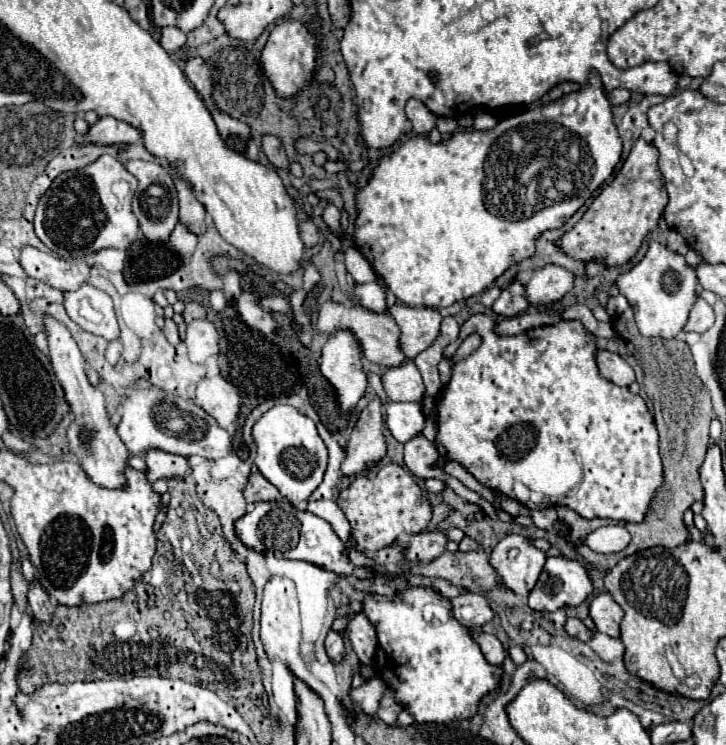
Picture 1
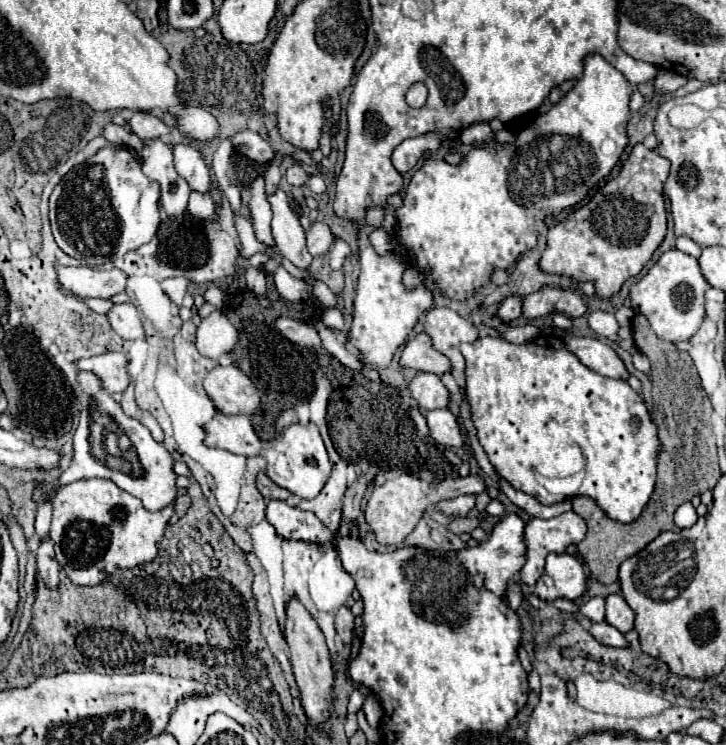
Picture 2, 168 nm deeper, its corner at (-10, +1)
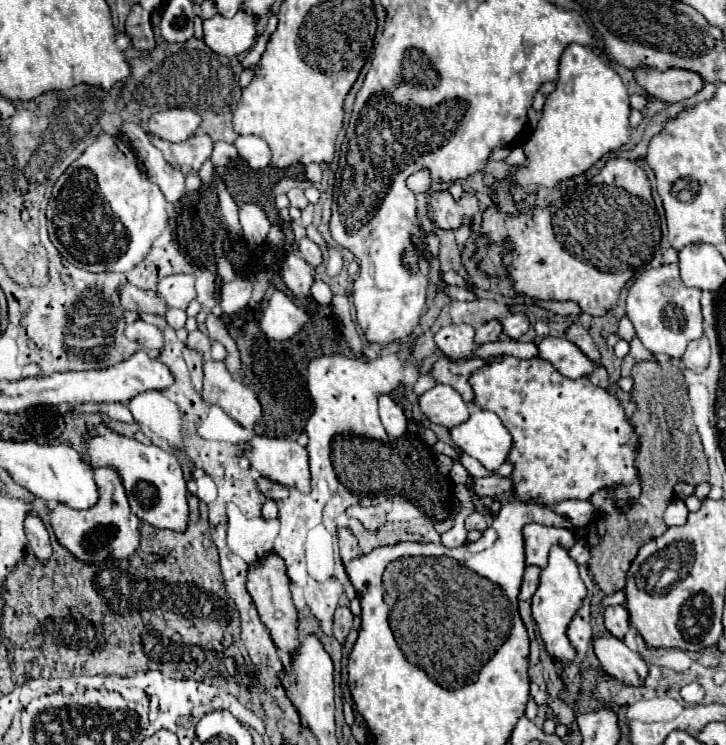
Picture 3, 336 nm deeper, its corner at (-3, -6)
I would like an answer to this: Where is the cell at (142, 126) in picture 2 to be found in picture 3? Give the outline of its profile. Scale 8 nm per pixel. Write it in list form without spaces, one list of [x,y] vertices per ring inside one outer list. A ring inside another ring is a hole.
[[[168,109],[162,113],[154,113],[148,119],[146,131],[164,139],[164,141],[184,141],[200,125],[200,117],[188,109]]]

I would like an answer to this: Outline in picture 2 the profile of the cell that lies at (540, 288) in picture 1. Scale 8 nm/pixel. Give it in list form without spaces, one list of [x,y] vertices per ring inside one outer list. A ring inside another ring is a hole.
[[[541,288],[523,300],[523,318],[535,320],[551,312],[563,312],[569,318],[581,318],[587,312],[583,298],[575,290]]]

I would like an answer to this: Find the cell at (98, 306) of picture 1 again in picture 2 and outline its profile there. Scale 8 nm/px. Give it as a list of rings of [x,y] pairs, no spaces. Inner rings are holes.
[[[115,304],[115,308],[107,314],[113,330],[125,340],[143,340],[145,330],[139,318],[139,312],[131,304]]]

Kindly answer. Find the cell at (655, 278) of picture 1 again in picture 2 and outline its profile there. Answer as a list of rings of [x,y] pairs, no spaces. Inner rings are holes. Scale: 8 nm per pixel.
[[[669,250],[659,256],[655,266],[631,286],[629,298],[635,314],[643,314],[653,332],[665,342],[683,342],[689,340],[701,326],[705,318],[705,290],[709,282],[703,278],[699,264],[693,256],[679,250]]]

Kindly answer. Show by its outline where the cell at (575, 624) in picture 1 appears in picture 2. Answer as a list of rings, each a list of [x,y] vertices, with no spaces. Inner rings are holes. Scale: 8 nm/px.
[[[607,622],[593,624],[591,626],[591,636],[597,642],[605,644],[605,646],[613,646],[613,648],[627,648],[629,646],[629,642],[625,640],[625,636],[617,628],[613,628],[611,624],[607,624]]]

